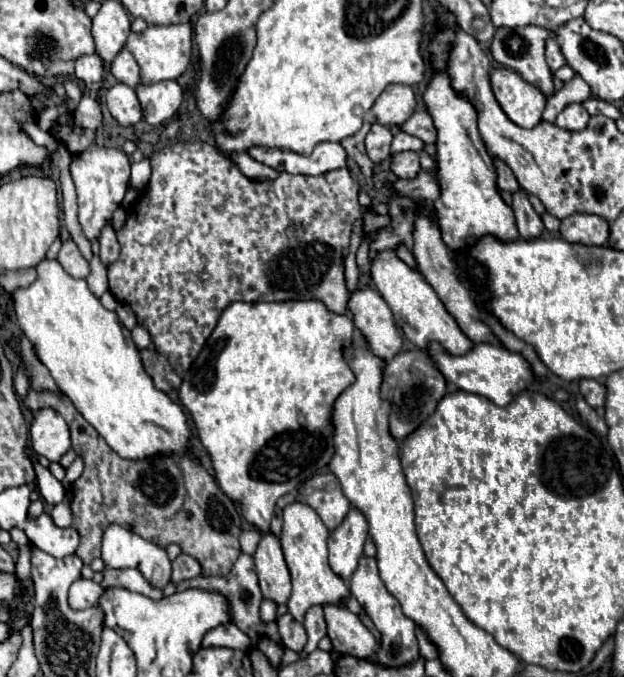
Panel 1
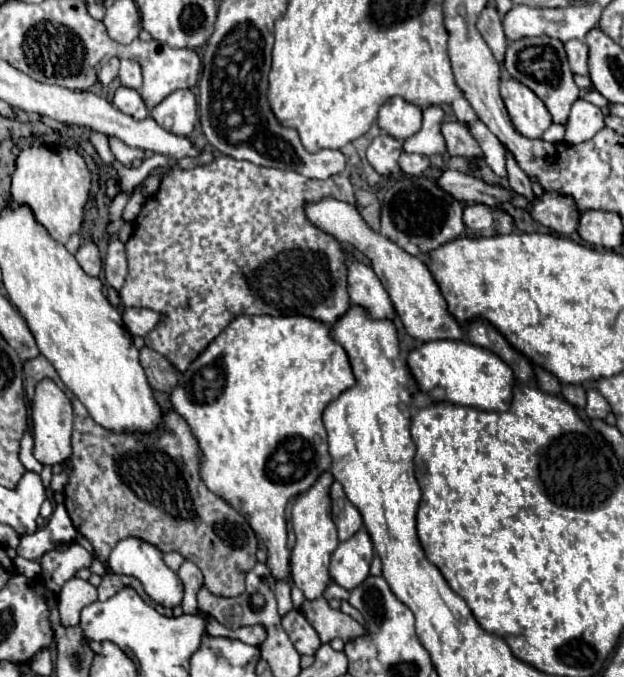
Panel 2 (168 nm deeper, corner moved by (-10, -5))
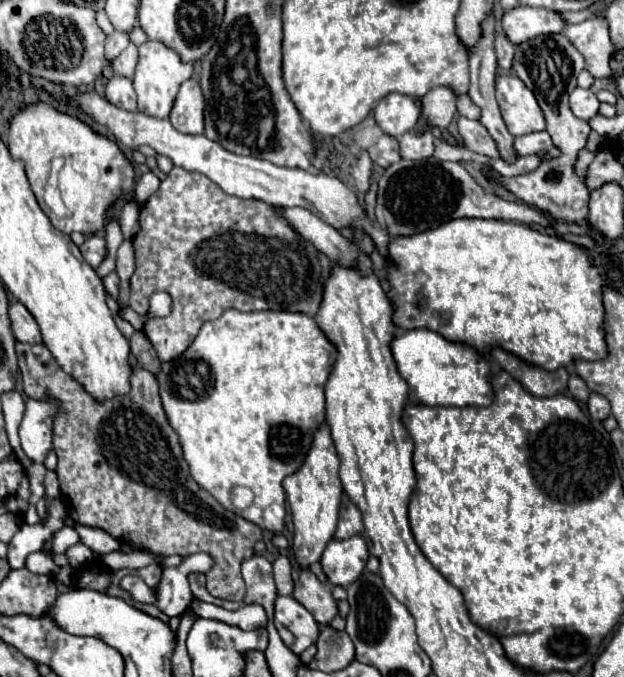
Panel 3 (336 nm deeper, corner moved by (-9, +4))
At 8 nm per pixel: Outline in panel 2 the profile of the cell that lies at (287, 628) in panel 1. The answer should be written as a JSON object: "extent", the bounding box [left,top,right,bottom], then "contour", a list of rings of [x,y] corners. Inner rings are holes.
{"extent":[282,610,322,656],"contour":[[[290,610],[282,618],[282,626],[284,626],[286,634],[290,636],[292,644],[296,646],[296,650],[300,654],[310,654],[312,656],[322,646],[316,630],[312,628],[312,624],[306,620],[306,616],[300,610]]]}

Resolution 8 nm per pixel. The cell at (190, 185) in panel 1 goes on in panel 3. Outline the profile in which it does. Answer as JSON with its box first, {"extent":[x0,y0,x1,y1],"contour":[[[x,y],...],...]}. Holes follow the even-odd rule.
{"extent":[129,167,331,361],"contour":[[[173,167],[159,189],[143,203],[139,223],[141,231],[133,239],[137,267],[131,277],[129,305],[139,315],[147,315],[149,297],[155,291],[167,291],[171,295],[171,313],[167,317],[147,317],[143,325],[143,331],[161,361],[179,357],[197,337],[201,325],[221,317],[227,309],[299,311],[311,317],[319,309],[323,283],[331,271],[331,259],[301,239],[287,219],[263,201],[227,195],[217,183],[209,181],[209,177]]]}

